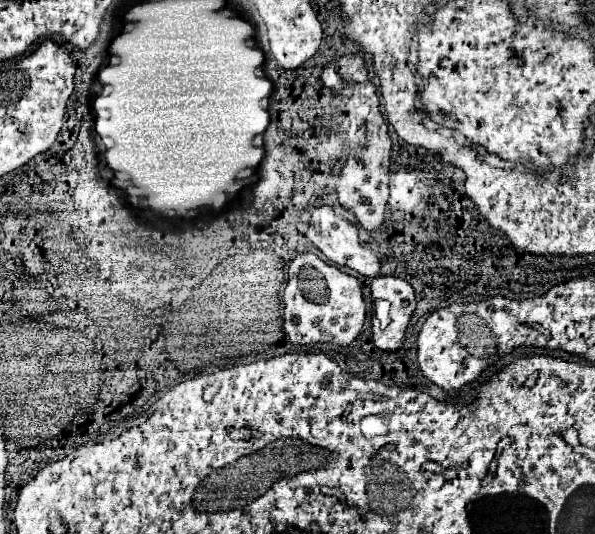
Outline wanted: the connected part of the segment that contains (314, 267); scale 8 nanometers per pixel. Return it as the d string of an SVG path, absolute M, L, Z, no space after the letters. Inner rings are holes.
M310 252L292 260L284 286L284 332L292 344L336 342L338 346L348 346L362 332L364 320L366 304L362 284L354 276Z

